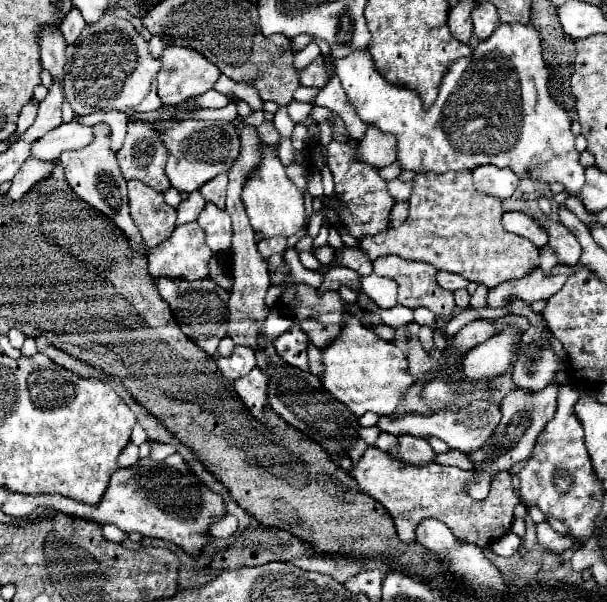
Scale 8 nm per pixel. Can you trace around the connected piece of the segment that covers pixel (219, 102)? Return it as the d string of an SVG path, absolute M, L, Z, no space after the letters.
M210 89L208 93L204 95L198 95L196 99L190 99L188 101L188 109L194 109L194 107L212 107L212 109L220 109L224 107L228 101L226 101L226 95Z

